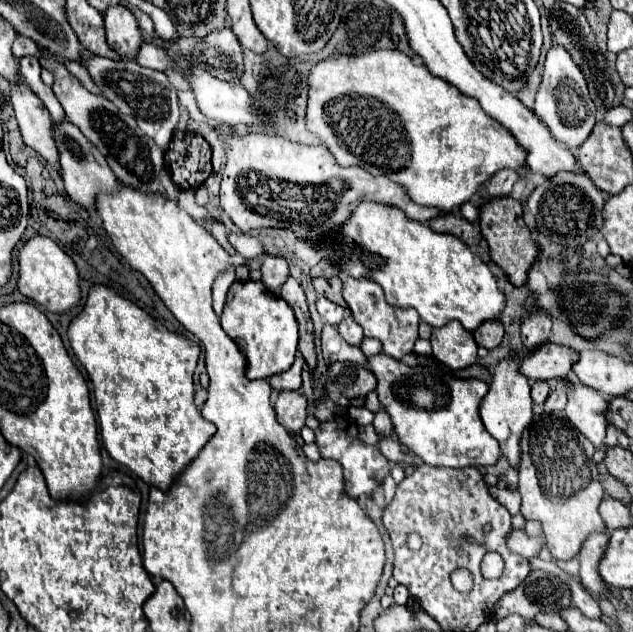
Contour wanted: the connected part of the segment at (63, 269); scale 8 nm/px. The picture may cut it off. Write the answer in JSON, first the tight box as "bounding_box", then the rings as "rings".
{"bounding_box":[17,236,79,312],"rings":[[[47,236],[29,238],[19,250],[17,290],[51,312],[67,312],[79,302],[79,274],[73,260]]]}

